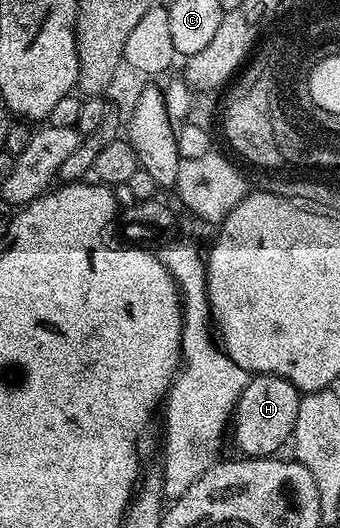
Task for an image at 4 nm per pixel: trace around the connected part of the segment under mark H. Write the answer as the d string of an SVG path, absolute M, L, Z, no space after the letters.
M252 375L242 397L238 397L234 412L236 447L244 457L272 457L280 446L292 438L302 392L290 381L277 375Z

